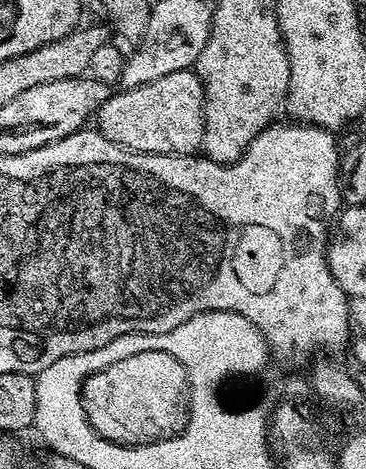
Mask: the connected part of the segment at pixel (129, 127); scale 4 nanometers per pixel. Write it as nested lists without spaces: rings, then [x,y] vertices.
[[[193,69],[181,70],[180,72],[168,72],[168,76],[160,76],[160,80],[152,80],[148,84],[122,88],[111,93],[106,99],[106,103],[96,112],[96,129],[98,133],[103,134],[109,142],[120,144],[126,150],[134,150],[138,154],[192,154],[202,149],[202,132],[204,130],[204,94],[202,92],[202,82],[198,79],[197,73]]]

